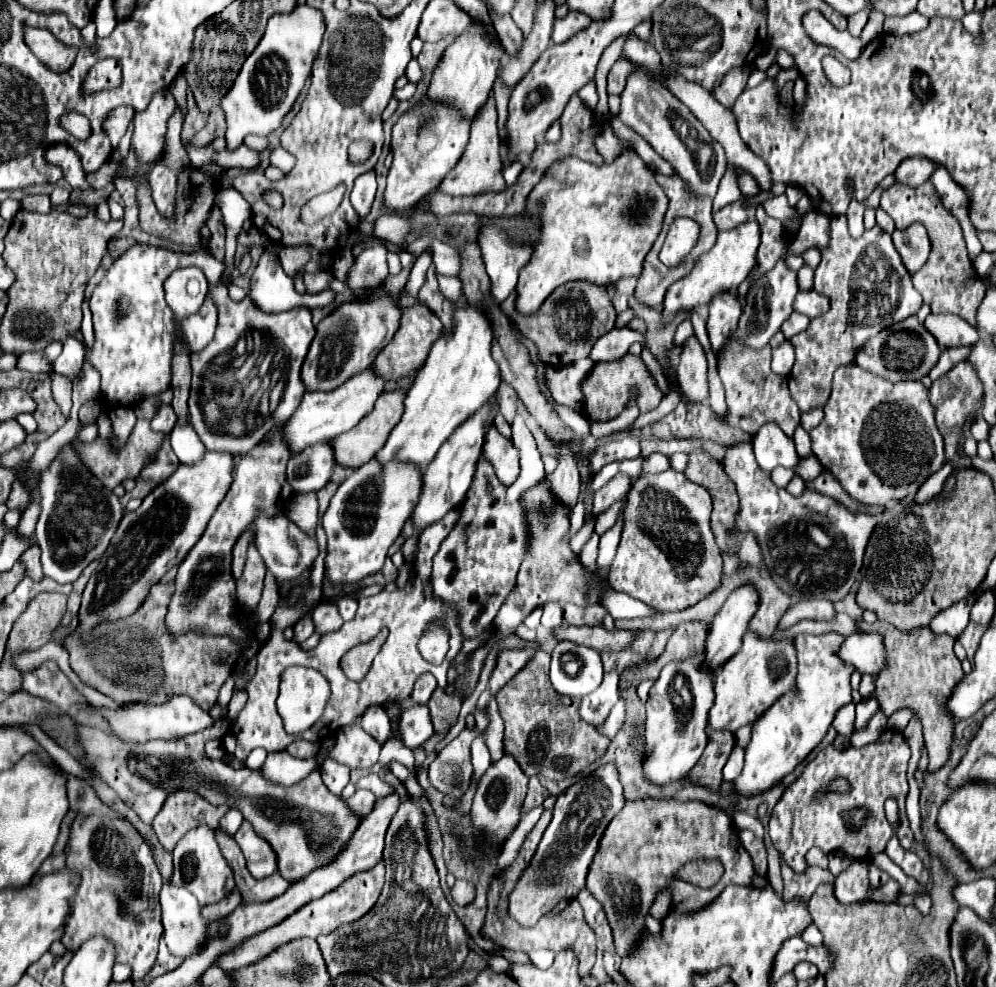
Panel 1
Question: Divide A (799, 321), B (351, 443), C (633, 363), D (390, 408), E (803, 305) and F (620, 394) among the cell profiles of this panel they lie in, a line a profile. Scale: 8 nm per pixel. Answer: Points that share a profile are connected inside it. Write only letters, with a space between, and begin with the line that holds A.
A
B D
C F
E

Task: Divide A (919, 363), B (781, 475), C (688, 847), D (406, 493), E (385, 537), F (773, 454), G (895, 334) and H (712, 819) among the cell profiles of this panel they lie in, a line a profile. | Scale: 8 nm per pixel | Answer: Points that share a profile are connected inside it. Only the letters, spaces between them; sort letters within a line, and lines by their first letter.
A G
B
C H
D E
F

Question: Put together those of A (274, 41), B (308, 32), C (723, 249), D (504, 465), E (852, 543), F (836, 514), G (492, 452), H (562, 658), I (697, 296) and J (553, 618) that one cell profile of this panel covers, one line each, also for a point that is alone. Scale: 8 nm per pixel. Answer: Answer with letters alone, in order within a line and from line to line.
A B
C I
D G
E F
H
J

